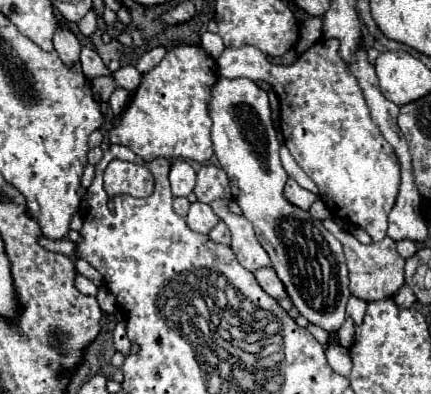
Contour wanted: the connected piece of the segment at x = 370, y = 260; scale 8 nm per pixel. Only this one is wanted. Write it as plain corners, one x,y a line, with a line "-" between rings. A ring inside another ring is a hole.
324,219
322,223
344,245
344,255
346,255
346,263
348,263
348,271
350,271
350,293
362,301
394,297
396,291
404,285
404,271
402,271
404,259
396,251
396,241
392,241
390,237
384,237
382,241
362,245
352,233
338,227
334,223
334,219

